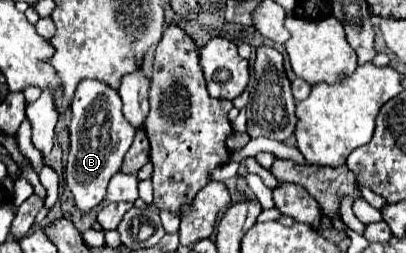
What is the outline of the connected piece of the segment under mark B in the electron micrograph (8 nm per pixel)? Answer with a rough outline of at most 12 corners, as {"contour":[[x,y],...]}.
{"contour":[[82,81],[66,185],[88,213],[134,141],[120,95]]}

